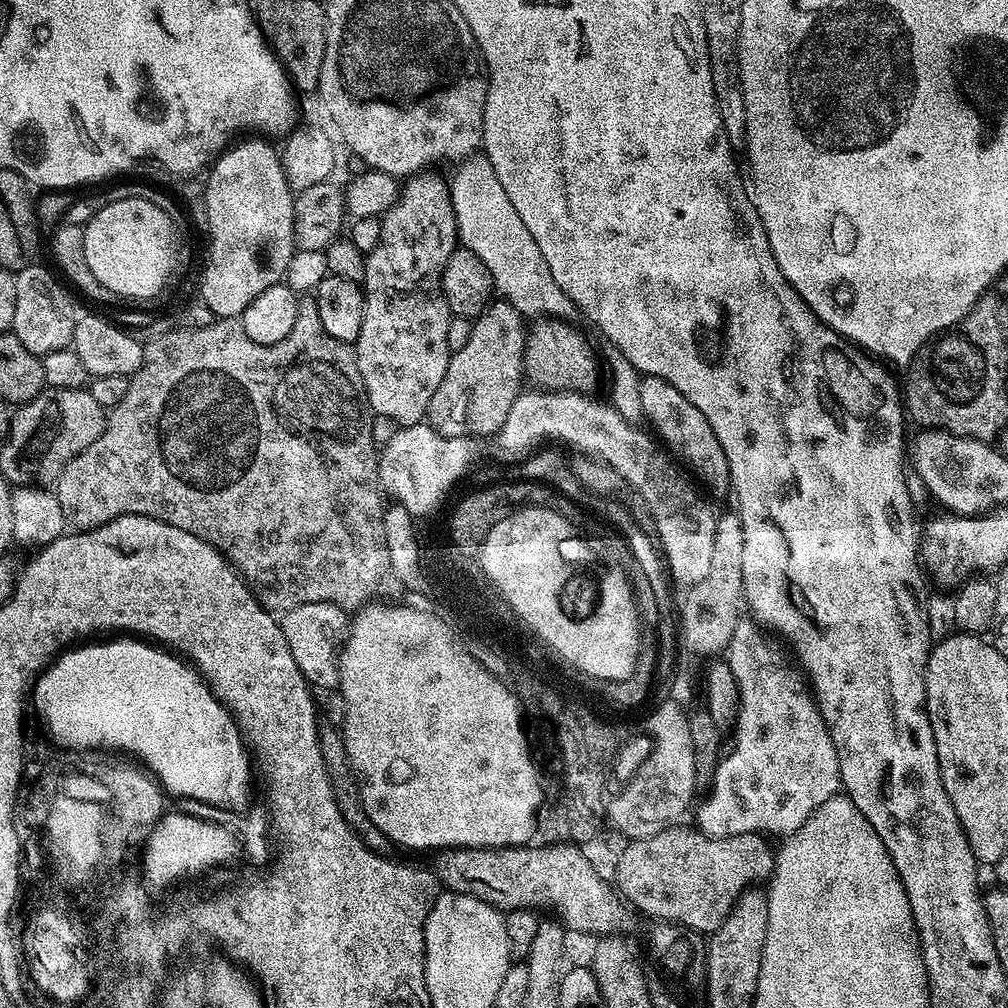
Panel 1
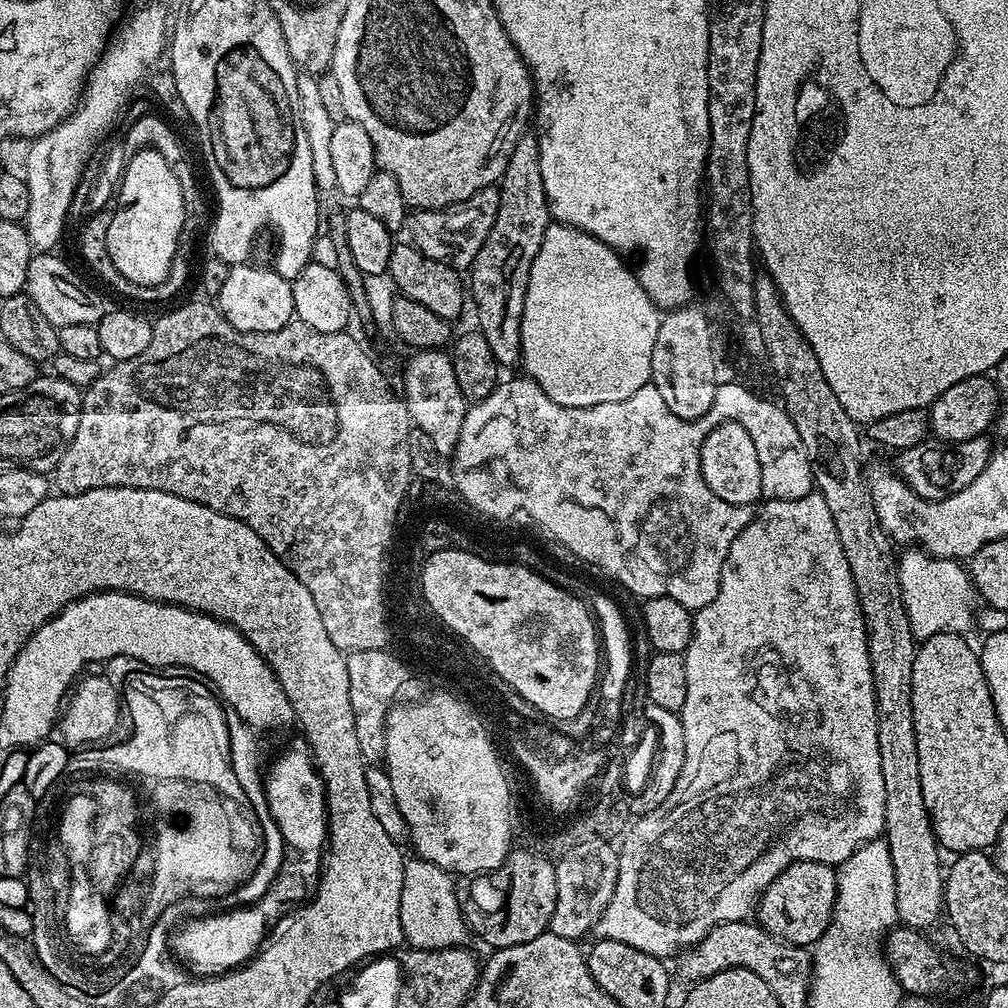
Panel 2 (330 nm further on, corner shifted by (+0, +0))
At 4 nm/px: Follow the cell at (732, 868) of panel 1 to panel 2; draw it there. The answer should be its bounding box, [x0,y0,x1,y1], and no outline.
[754,862,837,948]

